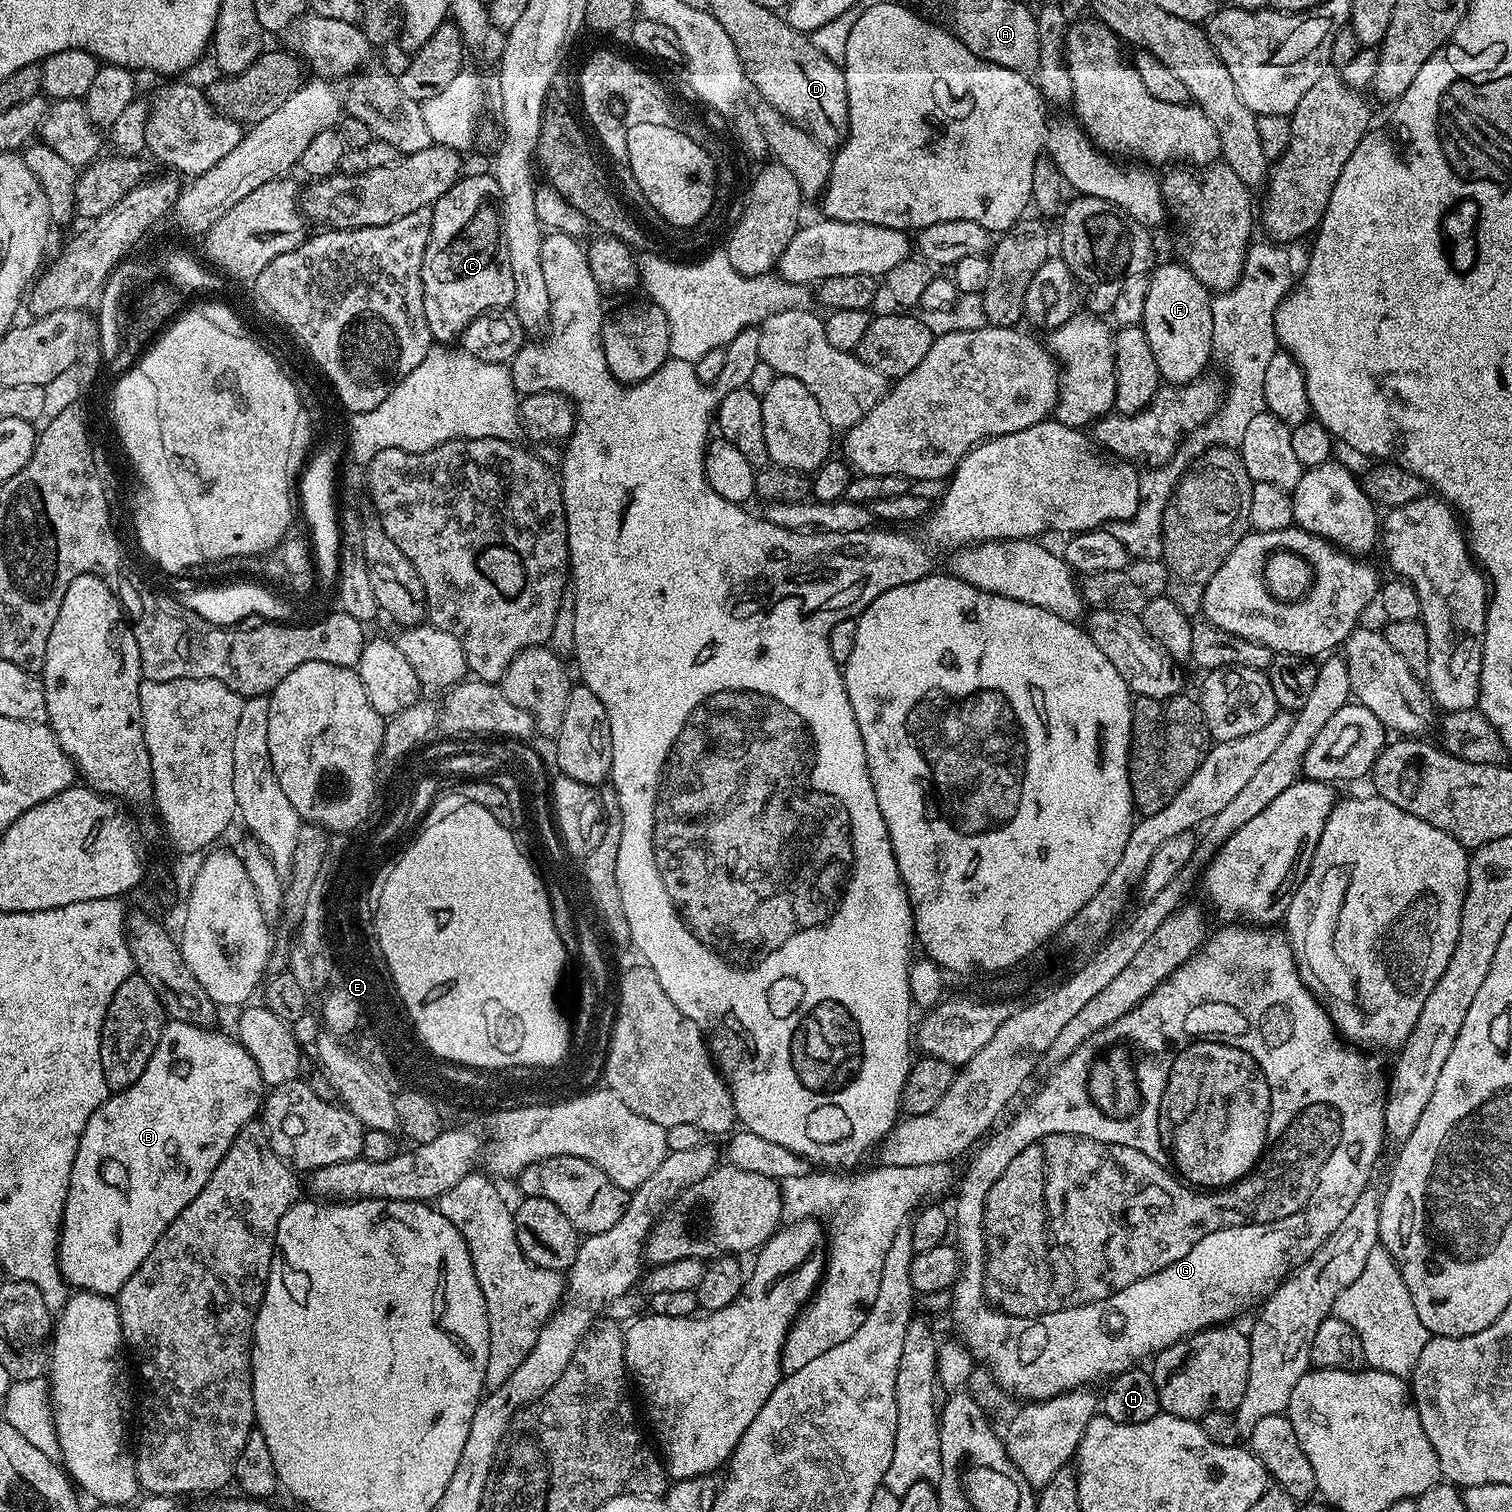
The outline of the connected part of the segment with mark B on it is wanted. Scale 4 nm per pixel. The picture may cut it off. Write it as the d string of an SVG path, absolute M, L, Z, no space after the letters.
M169 1019L158 1038L158 1046L150 1062L146 1062L146 1070L142 1070L142 1078L138 1078L134 1086L109 1095L104 1104L98 1106L94 1114L90 1114L90 1122L86 1122L86 1130L82 1130L82 1138L78 1142L78 1154L74 1154L74 1170L70 1170L70 1186L66 1194L64 1220L60 1223L58 1263L65 1281L73 1289L96 1292L99 1296L115 1297L121 1286L130 1278L130 1274L134 1274L134 1270L138 1270L138 1266L146 1262L146 1254L154 1250L158 1238L162 1238L170 1222L174 1222L174 1218L178 1218L178 1214L182 1214L182 1210L186 1210L186 1206L190 1206L190 1202L198 1198L202 1186L210 1182L210 1174L214 1174L218 1162L222 1162L226 1150L230 1150L230 1142L234 1142L238 1130L242 1130L246 1122L257 1119L266 1095L266 1085L264 1079L258 1074L258 1066L254 1066L254 1058L246 1054L239 1040L231 1035L223 1036L216 1031L212 1028L199 1028L181 1020Z

